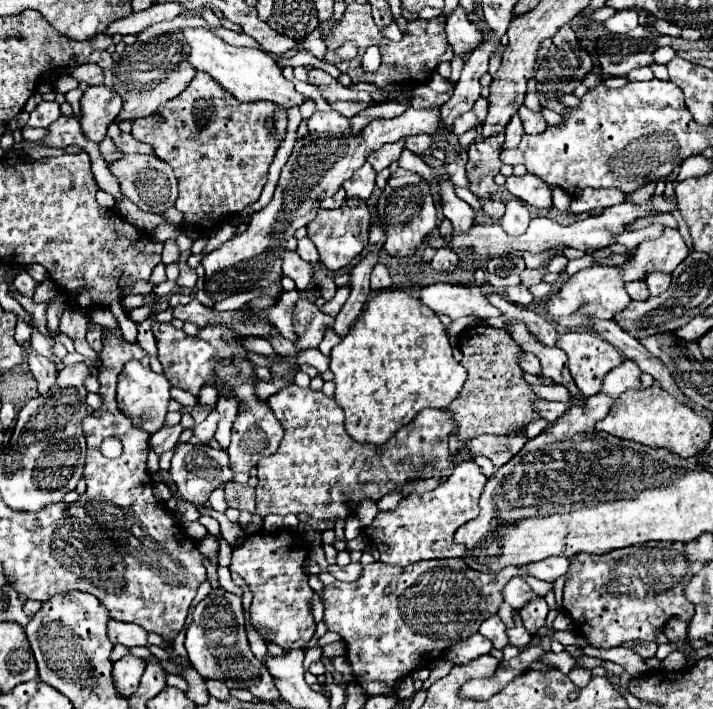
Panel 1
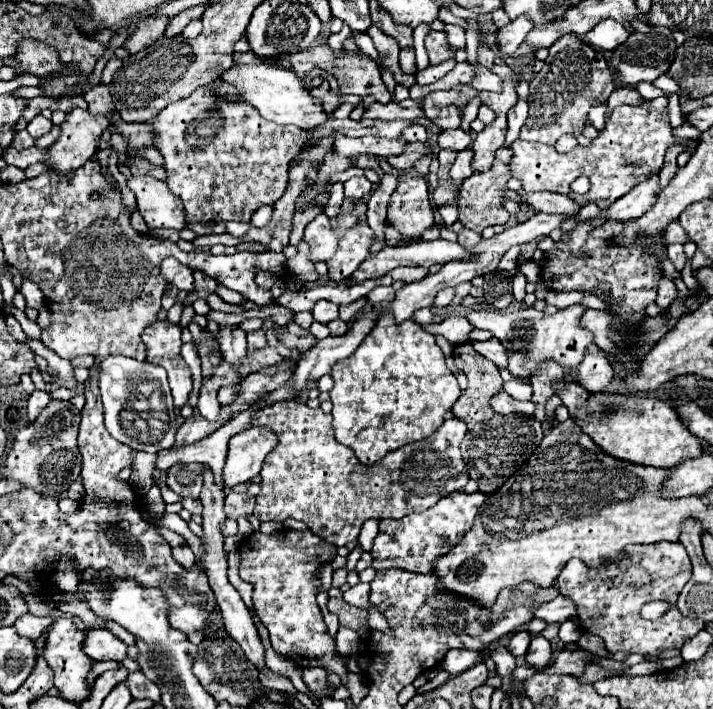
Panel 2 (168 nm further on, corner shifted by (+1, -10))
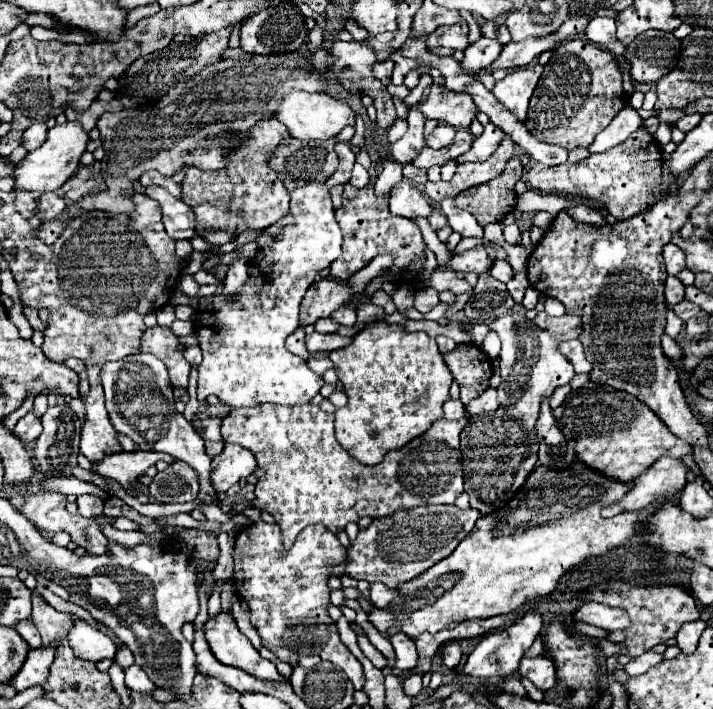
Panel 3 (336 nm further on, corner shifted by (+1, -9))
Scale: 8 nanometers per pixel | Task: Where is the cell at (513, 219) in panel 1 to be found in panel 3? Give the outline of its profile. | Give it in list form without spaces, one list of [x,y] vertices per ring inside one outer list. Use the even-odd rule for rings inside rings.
[[[503,258],[503,260],[495,260],[495,264],[491,266],[489,274],[493,274],[493,276],[495,276],[497,280],[501,280],[501,282],[509,282],[509,280],[513,278],[513,268],[511,268],[509,260]]]

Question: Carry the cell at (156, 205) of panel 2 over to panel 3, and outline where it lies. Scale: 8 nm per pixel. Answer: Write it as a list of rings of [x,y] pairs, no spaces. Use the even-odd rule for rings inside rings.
[[[147,186],[145,194],[159,202],[159,206],[163,210],[163,224],[171,238],[189,240],[197,234],[195,232],[195,214],[183,200],[173,198],[161,186]]]

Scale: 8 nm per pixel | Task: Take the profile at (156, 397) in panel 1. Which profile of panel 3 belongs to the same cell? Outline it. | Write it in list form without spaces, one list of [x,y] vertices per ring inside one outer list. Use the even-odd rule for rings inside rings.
[[[133,354],[123,360],[107,362],[101,368],[101,382],[105,390],[105,406],[113,428],[119,434],[129,436],[143,450],[167,452],[173,458],[187,462],[201,480],[201,490],[197,498],[205,504],[217,504],[217,490],[211,482],[211,458],[205,454],[203,438],[183,418],[183,414],[167,406],[167,402],[173,402],[173,386],[169,382],[165,364],[151,354]]]

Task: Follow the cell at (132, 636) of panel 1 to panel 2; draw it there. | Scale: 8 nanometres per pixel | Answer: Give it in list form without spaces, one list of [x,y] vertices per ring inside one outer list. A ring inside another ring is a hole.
[[[91,629],[85,633],[83,651],[93,661],[121,661],[127,657],[127,645],[107,629]]]

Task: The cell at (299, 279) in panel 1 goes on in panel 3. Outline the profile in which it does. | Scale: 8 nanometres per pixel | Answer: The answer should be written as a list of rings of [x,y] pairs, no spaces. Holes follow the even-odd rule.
[[[289,138],[285,144],[281,144],[281,148],[277,148],[273,158],[269,158],[269,166],[279,174],[289,192],[309,182],[325,182],[339,166],[339,158],[333,150],[335,142],[335,138],[329,138],[329,142],[301,142],[299,138]]]

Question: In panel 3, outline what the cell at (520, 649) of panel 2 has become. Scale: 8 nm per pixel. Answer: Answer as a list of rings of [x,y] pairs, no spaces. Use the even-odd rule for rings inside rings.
[[[537,610],[527,612],[521,620],[507,626],[505,630],[499,630],[499,632],[493,632],[493,634],[485,636],[477,644],[477,648],[469,654],[467,664],[463,666],[463,670],[459,674],[461,676],[475,676],[475,678],[481,678],[483,682],[485,680],[499,680],[507,674],[513,674],[519,668],[519,662],[521,662],[523,654],[531,648],[531,644],[533,644],[535,636],[539,634],[539,630],[541,630],[541,614]]]

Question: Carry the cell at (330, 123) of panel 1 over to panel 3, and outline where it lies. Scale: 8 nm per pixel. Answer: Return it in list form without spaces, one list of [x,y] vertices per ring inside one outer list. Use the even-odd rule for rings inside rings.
[[[411,110],[409,130],[399,140],[387,144],[387,156],[399,164],[411,164],[425,144],[423,126],[425,126],[425,116],[417,110]]]

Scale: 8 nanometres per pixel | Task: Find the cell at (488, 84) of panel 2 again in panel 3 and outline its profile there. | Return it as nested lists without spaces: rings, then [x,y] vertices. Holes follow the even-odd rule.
[[[539,64],[515,70],[515,76],[505,76],[503,80],[497,80],[491,92],[509,112],[517,116],[517,120],[525,122],[529,98],[537,86],[541,72],[543,72],[543,66]]]

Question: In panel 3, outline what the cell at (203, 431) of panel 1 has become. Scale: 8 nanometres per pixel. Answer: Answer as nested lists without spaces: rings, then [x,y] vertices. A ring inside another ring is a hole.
[[[309,184],[309,186],[303,186],[303,188],[295,188],[291,192],[291,210],[289,210],[293,216],[295,216],[295,222],[291,226],[287,226],[277,238],[275,238],[275,244],[271,248],[259,248],[257,256],[251,260],[251,266],[249,266],[249,282],[245,284],[245,290],[241,292],[241,296],[235,300],[235,298],[225,298],[221,294],[217,294],[213,298],[213,304],[209,308],[203,308],[203,310],[197,310],[193,322],[195,322],[195,332],[199,336],[199,346],[203,350],[203,362],[199,364],[199,390],[197,390],[197,400],[201,404],[205,404],[207,396],[215,394],[219,396],[221,402],[233,406],[234,408],[257,406],[257,404],[263,404],[263,402],[275,402],[275,404],[287,404],[287,406],[301,406],[301,404],[309,404],[311,398],[315,394],[319,394],[319,388],[325,384],[321,376],[313,374],[309,368],[307,368],[307,362],[295,354],[291,354],[287,348],[285,348],[285,338],[299,326],[299,304],[301,304],[301,298],[305,294],[305,290],[311,286],[311,282],[315,280],[315,276],[323,270],[323,268],[329,268],[331,262],[341,254],[341,230],[337,226],[337,220],[333,216],[333,206],[331,206],[331,198],[329,198],[329,190],[325,184]]]

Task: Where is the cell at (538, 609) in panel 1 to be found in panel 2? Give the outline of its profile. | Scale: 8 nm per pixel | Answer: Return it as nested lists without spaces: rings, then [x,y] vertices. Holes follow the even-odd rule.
[[[535,635],[531,639],[529,651],[525,655],[525,661],[535,669],[535,671],[543,671],[545,667],[551,665],[553,655],[551,655],[551,643],[539,635]]]

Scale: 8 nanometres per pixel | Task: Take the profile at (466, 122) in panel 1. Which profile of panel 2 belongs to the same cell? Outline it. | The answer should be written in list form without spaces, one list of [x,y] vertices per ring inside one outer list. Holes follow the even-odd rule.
[[[447,129],[439,133],[437,139],[441,149],[451,149],[451,151],[463,151],[471,145],[471,135],[465,133],[463,129]]]

